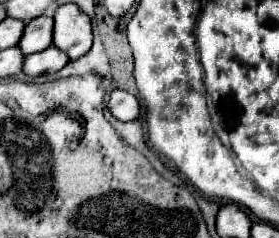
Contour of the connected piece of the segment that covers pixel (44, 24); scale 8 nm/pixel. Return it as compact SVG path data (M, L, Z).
M39 16L25 26L19 48L25 56L41 52L53 44L53 18Z

